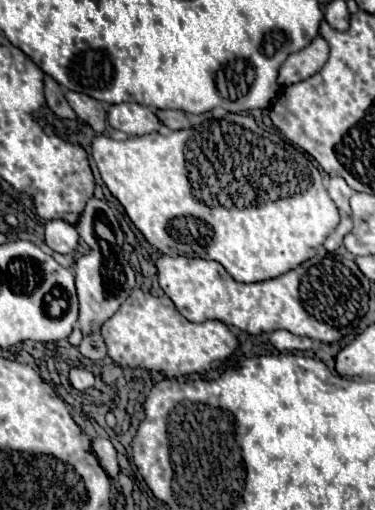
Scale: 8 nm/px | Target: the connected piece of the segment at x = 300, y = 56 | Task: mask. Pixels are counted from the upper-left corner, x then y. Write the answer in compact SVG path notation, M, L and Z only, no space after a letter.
M316 36L306 48L302 48L286 58L286 62L282 64L280 74L278 74L278 84L290 86L290 84L296 84L296 82L302 82L302 80L314 76L316 72L322 70L328 56L330 56L330 48L328 48L326 40L322 36Z

